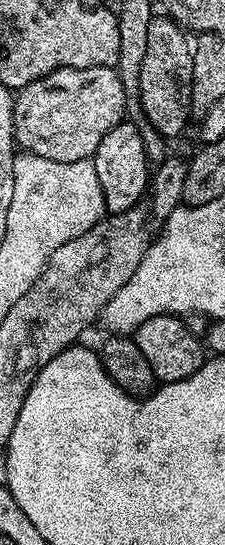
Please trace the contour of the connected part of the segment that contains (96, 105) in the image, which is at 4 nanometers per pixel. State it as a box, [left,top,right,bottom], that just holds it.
[16,67,126,163]

